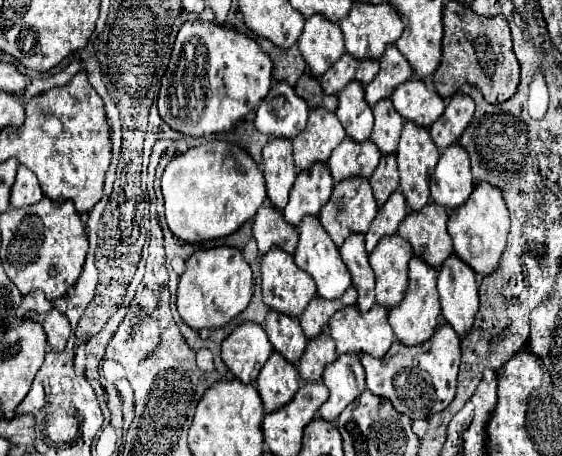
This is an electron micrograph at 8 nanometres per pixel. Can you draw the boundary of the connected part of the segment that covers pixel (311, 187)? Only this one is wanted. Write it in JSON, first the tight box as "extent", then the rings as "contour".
{"extent":[283,164,335,226],"contour":[[[327,164],[325,166],[313,166],[313,170],[305,170],[305,174],[299,174],[295,180],[295,186],[289,196],[289,204],[283,210],[283,218],[297,226],[303,216],[319,216],[321,208],[329,202],[331,190],[335,182],[329,174]]]}

